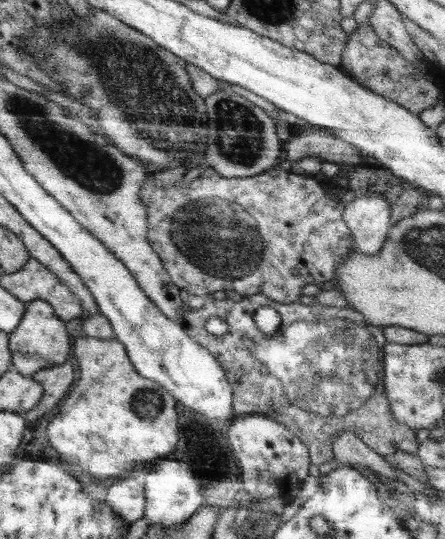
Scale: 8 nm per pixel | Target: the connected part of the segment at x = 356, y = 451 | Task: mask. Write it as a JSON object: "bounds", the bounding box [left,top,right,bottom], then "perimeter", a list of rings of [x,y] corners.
{"bounds":[333,431,397,479],"perimeter":[[[343,431],[334,436],[333,457],[344,466],[365,465],[390,479],[397,479],[395,463],[388,463],[382,455],[369,448],[356,434]]]}

